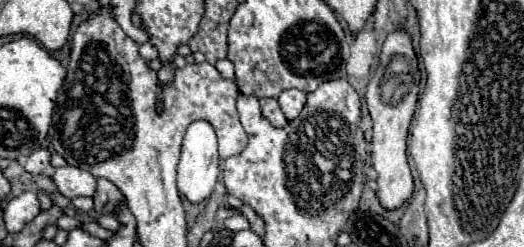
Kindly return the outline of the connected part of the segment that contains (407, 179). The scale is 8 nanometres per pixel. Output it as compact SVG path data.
M404 30L392 32L382 46L380 66L376 68L366 88L366 104L374 122L372 166L376 170L376 186L378 186L376 196L384 210L396 210L404 206L404 202L408 202L414 190L410 166L406 160L406 136L418 100L418 84L420 72L410 36Z

